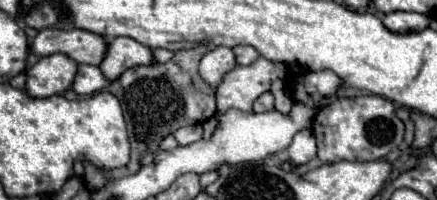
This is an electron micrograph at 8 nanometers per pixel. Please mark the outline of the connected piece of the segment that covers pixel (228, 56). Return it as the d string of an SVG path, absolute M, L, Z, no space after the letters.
M216 46L210 52L206 52L200 60L200 76L212 86L218 86L218 80L222 80L222 76L226 72L230 72L236 66L236 58L234 52L230 48L224 46Z

